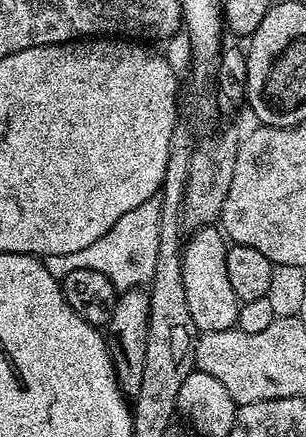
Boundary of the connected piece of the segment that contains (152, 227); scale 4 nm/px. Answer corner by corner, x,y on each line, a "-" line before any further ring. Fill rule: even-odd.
162,194
149,197
149,201
144,201
142,205
137,205
137,209
119,218
117,225
113,225
109,233
97,237
93,245
88,245
78,253
46,256
45,262
49,273
61,281
77,269
97,269
97,273
105,273
105,277
113,281
115,290
119,293
150,284
153,269
157,269
157,245
161,241
162,200

